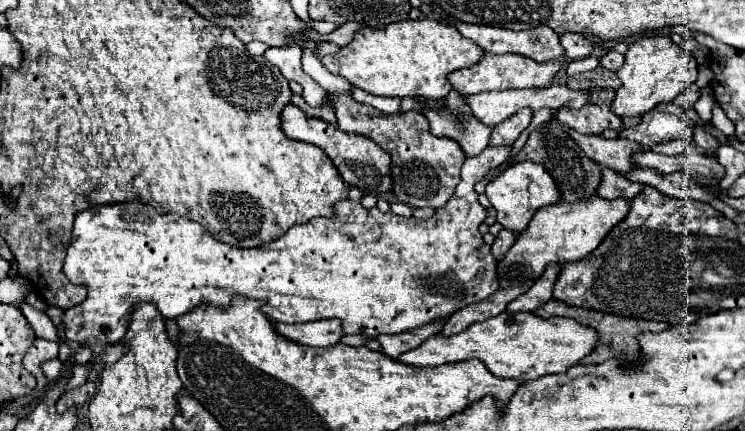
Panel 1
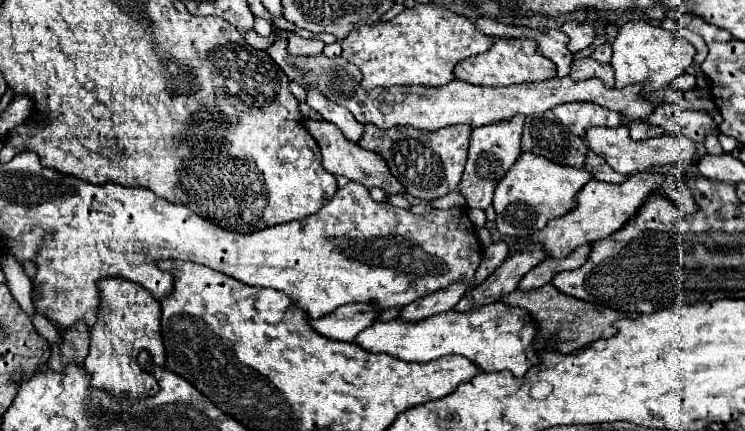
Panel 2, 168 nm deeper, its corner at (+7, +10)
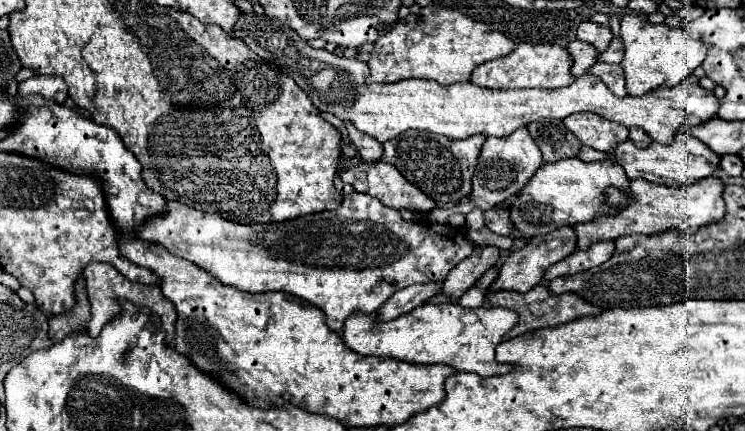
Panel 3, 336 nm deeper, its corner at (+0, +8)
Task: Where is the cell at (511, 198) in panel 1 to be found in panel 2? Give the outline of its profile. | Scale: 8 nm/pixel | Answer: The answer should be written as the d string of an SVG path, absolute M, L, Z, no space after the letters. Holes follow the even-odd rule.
M524 153L520 161L506 173L494 193L496 225L502 235L508 237L530 237L532 233L546 227L554 217L562 217L576 207L576 193L592 179L586 167L566 167L556 165L540 155Z

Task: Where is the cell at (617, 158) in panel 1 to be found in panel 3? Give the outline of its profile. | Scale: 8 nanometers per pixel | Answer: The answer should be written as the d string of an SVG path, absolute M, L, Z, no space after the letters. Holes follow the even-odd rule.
M689 133L675 135L675 143L669 143L669 145L651 143L645 149L631 145L629 139L627 139L619 145L615 145L613 157L625 169L629 179L647 179L647 181L661 183L661 185L667 185L667 187L693 185L699 179L709 177L719 167L719 155L713 153L705 143L701 143L699 139L695 139Z

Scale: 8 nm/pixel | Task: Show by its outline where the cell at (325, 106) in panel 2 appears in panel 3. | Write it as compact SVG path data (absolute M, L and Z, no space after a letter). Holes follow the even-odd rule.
M345 123L351 143L357 147L361 159L365 161L379 161L381 153L383 153L383 145L377 139L371 139L369 135L363 135L361 131L355 131L355 127L351 127L351 123Z

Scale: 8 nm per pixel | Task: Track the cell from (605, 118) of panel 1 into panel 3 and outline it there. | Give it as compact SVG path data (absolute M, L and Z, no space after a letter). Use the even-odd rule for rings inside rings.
M579 113L579 115L569 115L563 119L567 129L575 133L575 137L583 143L589 145L597 151L611 153L611 149L625 141L629 135L629 129L623 127L621 123L611 123L605 121L601 115L591 115L591 113Z

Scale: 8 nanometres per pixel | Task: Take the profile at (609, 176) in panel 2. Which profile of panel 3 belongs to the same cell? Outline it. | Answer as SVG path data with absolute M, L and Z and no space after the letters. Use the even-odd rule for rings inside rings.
M581 147L581 153L579 153L579 159L583 159L583 161L605 161L607 157L609 157L609 153L601 153L591 147Z

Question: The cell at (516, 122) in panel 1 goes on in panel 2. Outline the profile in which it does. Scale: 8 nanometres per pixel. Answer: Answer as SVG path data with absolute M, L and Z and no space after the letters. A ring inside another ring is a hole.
M514 117L512 121L508 121L508 125L488 125L484 129L472 129L468 161L466 161L464 177L458 187L470 209L472 207L488 209L492 205L492 195L498 181L508 173L508 169L522 155L522 147L520 147L522 125L524 125L524 117Z

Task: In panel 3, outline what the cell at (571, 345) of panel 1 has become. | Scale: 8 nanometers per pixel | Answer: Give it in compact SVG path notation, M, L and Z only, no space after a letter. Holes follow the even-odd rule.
M419 305L407 315L401 315L387 323L375 323L375 315L351 315L343 325L343 341L359 355L393 357L407 363L445 363L455 371L471 371L483 377L501 375L515 369L495 361L495 347L505 341L507 333L519 323L519 315L511 309L477 307L467 309L461 305Z

